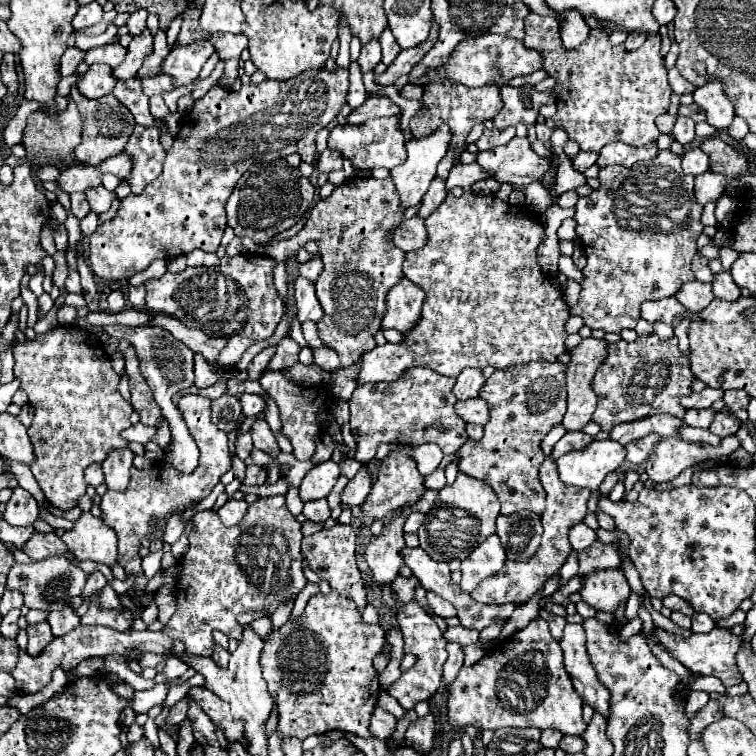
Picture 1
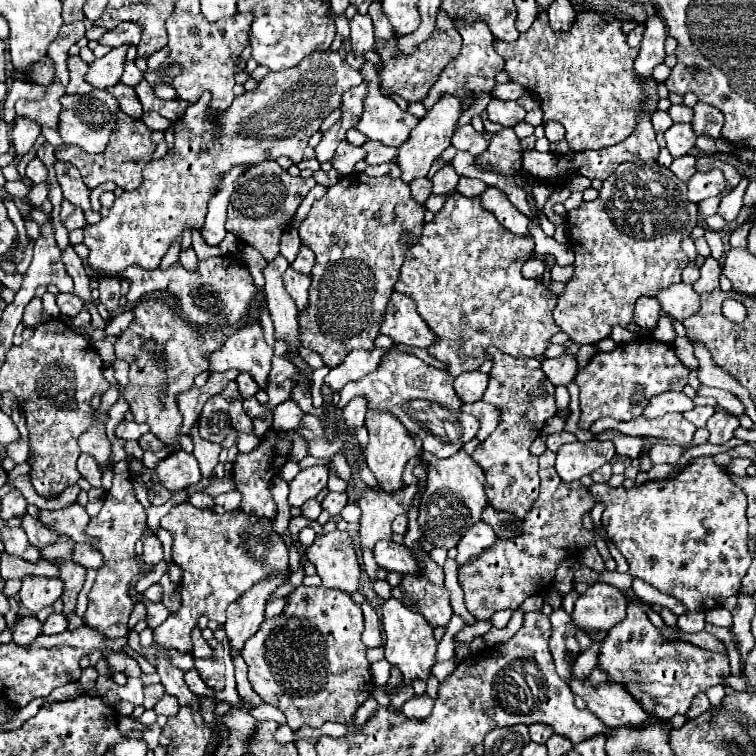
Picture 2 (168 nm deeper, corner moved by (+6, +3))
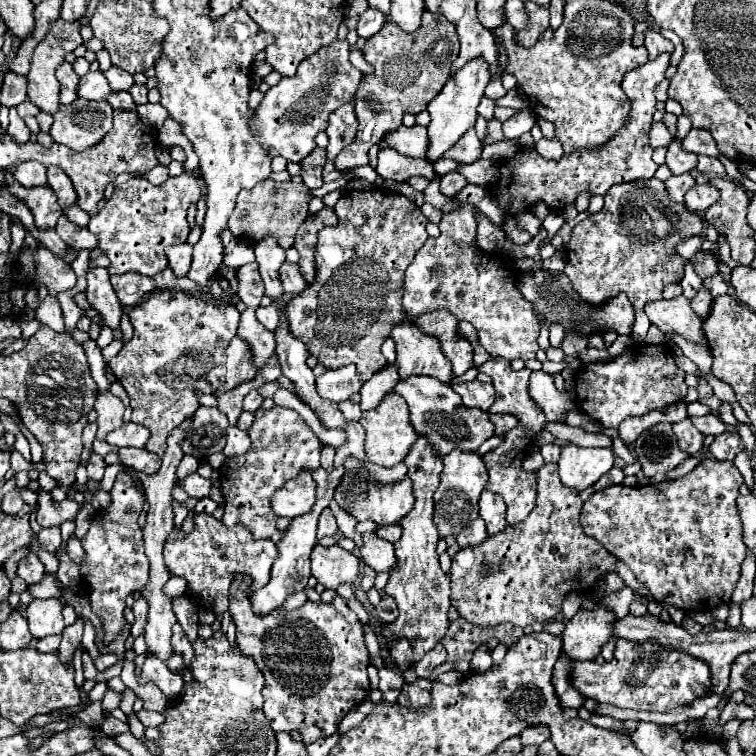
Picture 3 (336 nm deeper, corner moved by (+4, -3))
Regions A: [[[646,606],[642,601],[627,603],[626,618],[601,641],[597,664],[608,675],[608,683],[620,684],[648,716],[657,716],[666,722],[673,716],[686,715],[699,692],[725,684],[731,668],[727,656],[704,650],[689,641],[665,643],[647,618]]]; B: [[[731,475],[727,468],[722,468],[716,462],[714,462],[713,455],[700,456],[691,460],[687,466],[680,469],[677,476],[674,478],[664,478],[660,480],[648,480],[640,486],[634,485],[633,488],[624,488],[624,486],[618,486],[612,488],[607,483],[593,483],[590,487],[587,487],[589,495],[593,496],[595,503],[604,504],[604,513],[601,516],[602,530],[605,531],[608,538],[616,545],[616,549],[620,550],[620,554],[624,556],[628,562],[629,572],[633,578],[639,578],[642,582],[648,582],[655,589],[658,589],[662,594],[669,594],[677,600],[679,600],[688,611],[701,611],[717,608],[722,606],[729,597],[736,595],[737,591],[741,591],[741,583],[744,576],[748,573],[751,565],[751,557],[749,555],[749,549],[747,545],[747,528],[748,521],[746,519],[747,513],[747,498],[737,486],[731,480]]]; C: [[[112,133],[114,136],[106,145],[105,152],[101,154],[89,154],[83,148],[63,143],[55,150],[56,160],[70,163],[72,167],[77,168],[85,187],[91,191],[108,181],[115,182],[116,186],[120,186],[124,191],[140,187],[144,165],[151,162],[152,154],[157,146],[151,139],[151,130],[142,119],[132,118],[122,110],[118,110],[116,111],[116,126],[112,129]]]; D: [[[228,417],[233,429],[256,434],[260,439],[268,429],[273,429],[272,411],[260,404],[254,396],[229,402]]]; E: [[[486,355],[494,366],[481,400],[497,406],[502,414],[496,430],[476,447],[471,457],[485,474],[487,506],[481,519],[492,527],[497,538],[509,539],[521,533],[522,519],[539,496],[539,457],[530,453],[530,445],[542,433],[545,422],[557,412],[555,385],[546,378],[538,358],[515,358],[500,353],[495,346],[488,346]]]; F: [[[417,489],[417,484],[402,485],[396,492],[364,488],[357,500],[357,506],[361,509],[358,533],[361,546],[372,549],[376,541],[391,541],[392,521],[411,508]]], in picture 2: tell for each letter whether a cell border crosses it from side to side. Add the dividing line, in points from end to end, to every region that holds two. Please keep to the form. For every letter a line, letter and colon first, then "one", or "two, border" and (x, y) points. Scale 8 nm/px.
A: one
B: one
C: one
D: two, border (243, 401), (242, 407), (251, 422), (253, 432)
E: two, border (487, 503), (498, 510), (507, 511), (521, 520)
F: one

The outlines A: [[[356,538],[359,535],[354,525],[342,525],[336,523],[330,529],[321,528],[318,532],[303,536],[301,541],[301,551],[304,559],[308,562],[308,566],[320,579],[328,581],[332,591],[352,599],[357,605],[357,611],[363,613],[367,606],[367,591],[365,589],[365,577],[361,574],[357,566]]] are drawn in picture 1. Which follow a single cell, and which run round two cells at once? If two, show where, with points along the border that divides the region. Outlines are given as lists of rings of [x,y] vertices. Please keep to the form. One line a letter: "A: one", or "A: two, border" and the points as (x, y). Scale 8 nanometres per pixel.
A: one

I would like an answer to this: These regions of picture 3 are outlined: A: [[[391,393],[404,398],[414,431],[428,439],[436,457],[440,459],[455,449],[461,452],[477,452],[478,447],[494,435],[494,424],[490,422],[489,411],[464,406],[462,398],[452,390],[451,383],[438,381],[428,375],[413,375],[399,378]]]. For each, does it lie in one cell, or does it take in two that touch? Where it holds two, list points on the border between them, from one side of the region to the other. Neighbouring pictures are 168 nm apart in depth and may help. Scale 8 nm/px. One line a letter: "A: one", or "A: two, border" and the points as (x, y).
A: one

